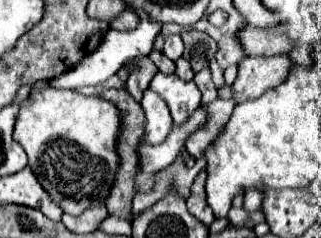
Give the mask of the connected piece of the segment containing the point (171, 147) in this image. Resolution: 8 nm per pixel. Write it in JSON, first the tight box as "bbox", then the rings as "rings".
{"bbox":[138,109,206,173],"rings":[[[196,109],[182,127],[172,129],[172,133],[168,135],[168,139],[164,143],[160,143],[160,145],[142,145],[140,151],[138,151],[140,153],[140,171],[154,173],[154,171],[164,169],[166,165],[170,165],[176,159],[176,155],[180,153],[180,149],[184,147],[188,135],[192,131],[196,131],[204,121],[206,121],[204,111]]]}

